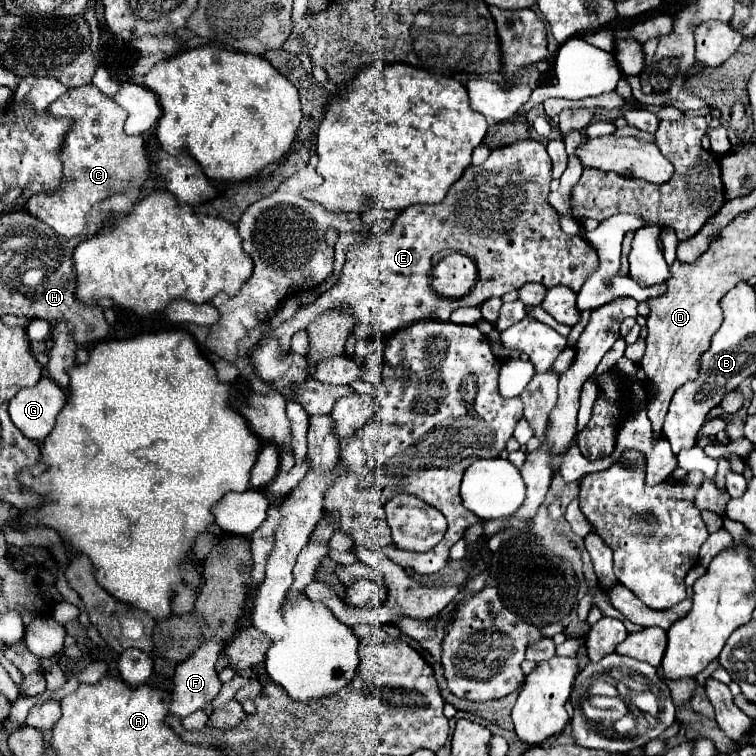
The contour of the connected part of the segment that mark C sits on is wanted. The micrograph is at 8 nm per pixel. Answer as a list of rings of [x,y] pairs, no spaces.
[[[93,84],[69,88],[69,92],[51,102],[47,114],[73,120],[73,126],[65,134],[61,146],[63,180],[55,192],[31,196],[25,208],[33,218],[43,220],[57,234],[65,238],[75,238],[83,232],[85,216],[93,208],[93,204],[121,194],[129,186],[141,188],[149,178],[151,164],[145,152],[145,138],[127,136],[123,132],[127,112]]]

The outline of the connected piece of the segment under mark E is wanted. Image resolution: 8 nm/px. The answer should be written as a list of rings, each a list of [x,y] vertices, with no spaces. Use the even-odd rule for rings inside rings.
[[[521,140],[521,142],[515,142],[515,144],[511,144],[511,146],[503,146],[503,148],[493,150],[493,152],[489,154],[489,158],[483,162],[483,166],[469,166],[469,168],[463,172],[463,176],[449,188],[447,196],[445,196],[439,204],[415,204],[415,206],[411,206],[411,208],[407,208],[407,210],[403,210],[403,212],[399,214],[399,218],[393,222],[393,226],[391,226],[389,232],[385,232],[383,236],[367,234],[365,240],[363,240],[359,246],[353,246],[353,248],[347,252],[347,260],[345,260],[345,264],[343,264],[339,282],[337,282],[335,286],[331,286],[327,292],[323,292],[313,304],[301,306],[289,320],[281,322],[281,324],[275,328],[275,336],[279,338],[279,344],[281,344],[285,350],[289,350],[289,346],[291,346],[291,336],[293,336],[295,332],[305,330],[319,314],[323,314],[323,312],[327,312],[327,310],[335,310],[335,308],[349,310],[349,312],[355,316],[355,326],[353,326],[353,330],[351,330],[351,336],[355,336],[355,340],[367,340],[367,338],[369,338],[369,340],[383,340],[383,338],[387,338],[387,336],[391,336],[391,334],[395,334],[395,332],[399,332],[399,330],[403,330],[403,328],[407,328],[407,326],[411,326],[411,324],[415,324],[415,322],[419,322],[419,320],[449,322],[449,314],[451,314],[455,308],[459,308],[459,306],[481,306],[485,300],[489,300],[489,298],[493,298],[493,296],[501,298],[503,294],[507,294],[507,292],[511,292],[511,290],[519,290],[519,288],[521,288],[523,284],[527,284],[527,282],[539,282],[539,284],[543,284],[543,286],[547,286],[547,288],[557,286],[557,284],[563,284],[563,286],[571,288],[573,292],[579,292],[579,286],[583,286],[587,274],[591,274],[591,270],[595,270],[595,252],[587,246],[587,242],[583,242],[581,236],[567,236],[567,234],[561,230],[557,210],[547,202],[549,184],[551,184],[551,158],[549,158],[549,154],[547,154],[547,148],[545,148],[541,142],[535,142],[535,140]],[[445,250],[461,252],[461,254],[465,254],[465,256],[469,256],[469,258],[479,258],[479,278],[477,278],[475,286],[473,286],[463,298],[445,298],[445,296],[439,296],[439,294],[431,288],[429,278],[431,278],[431,270],[433,270],[433,256],[437,256],[437,254],[441,254],[441,252],[445,252]]]

